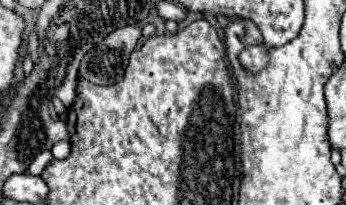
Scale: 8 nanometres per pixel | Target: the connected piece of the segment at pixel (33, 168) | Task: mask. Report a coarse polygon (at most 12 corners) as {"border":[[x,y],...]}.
{"border":[[50,151],[42,153],[30,163],[28,173],[40,175],[50,161]]}

